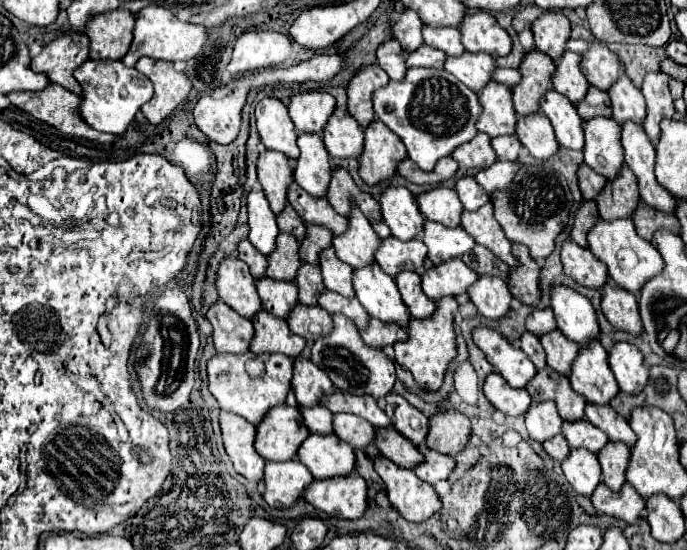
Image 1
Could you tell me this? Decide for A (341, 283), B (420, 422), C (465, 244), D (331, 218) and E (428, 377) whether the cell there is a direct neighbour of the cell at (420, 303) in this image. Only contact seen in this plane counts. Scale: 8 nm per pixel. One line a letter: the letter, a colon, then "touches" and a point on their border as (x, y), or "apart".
A: apart
B: apart
C: apart
D: apart
E: touches (428, 316)

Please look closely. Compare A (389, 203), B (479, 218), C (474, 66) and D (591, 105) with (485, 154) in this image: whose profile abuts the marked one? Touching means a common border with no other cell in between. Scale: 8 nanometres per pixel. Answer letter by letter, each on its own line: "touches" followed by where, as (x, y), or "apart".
A: apart
B: apart
C: apart
D: apart

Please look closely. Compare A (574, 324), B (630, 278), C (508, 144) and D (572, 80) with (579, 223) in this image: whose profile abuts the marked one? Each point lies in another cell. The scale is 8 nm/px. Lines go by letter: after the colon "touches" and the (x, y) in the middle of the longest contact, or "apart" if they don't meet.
A: apart
B: touches (588, 230)
C: apart
D: apart

